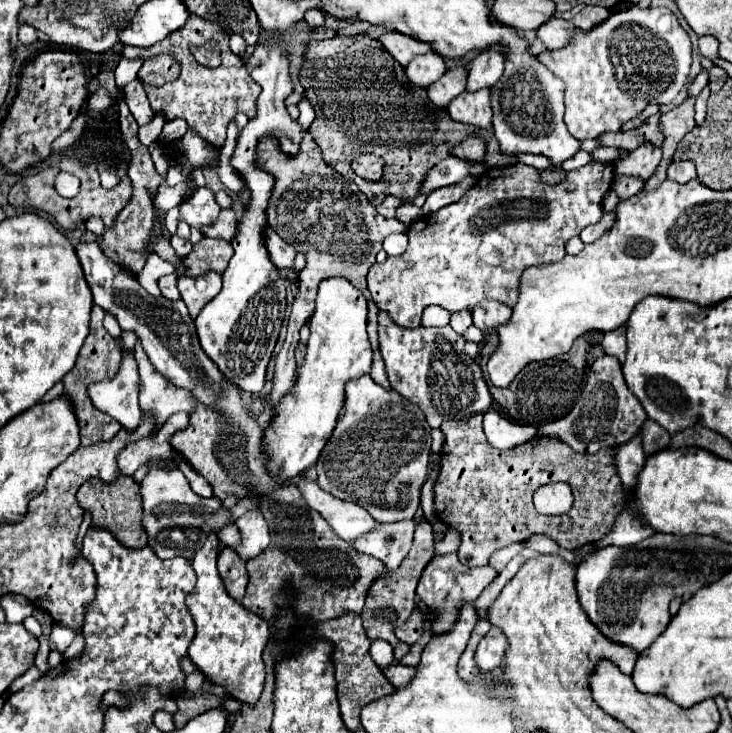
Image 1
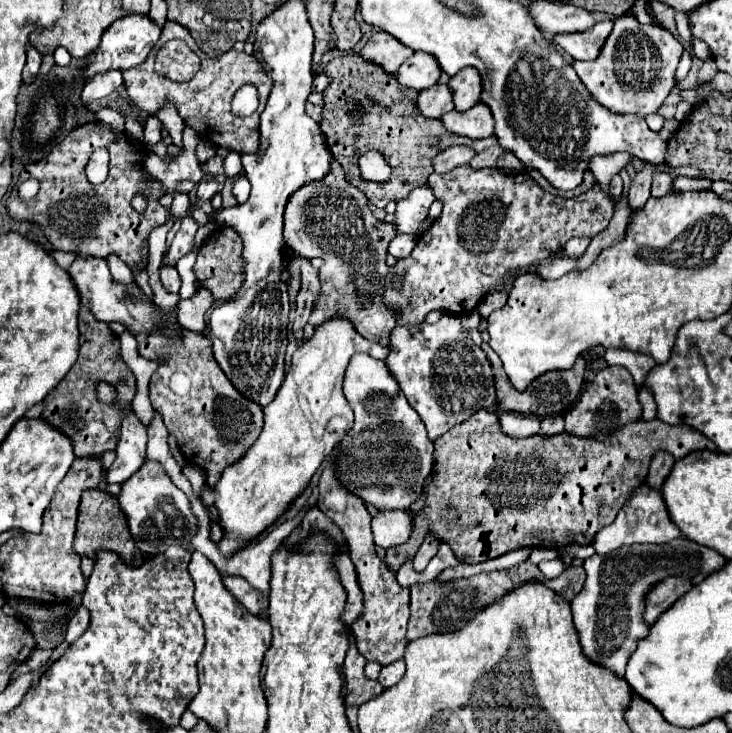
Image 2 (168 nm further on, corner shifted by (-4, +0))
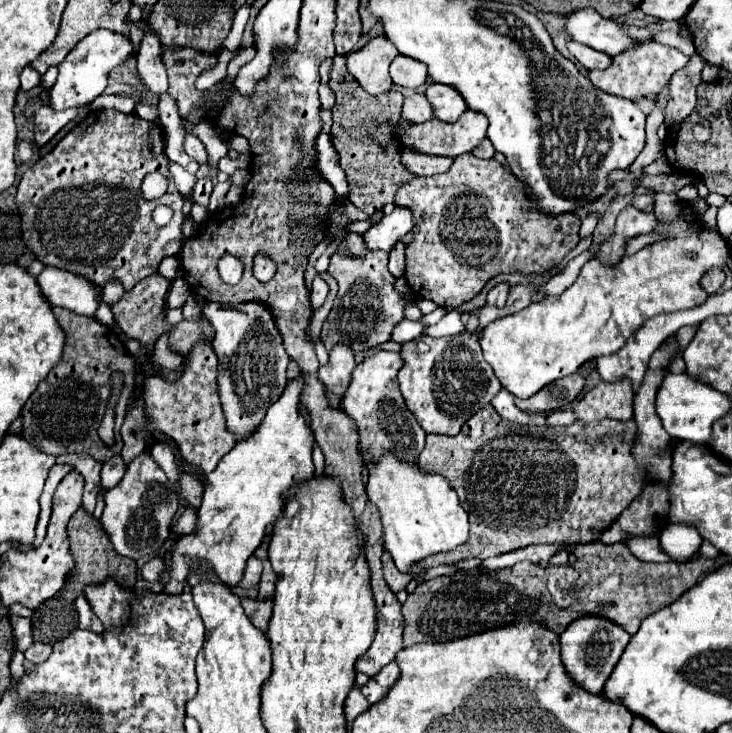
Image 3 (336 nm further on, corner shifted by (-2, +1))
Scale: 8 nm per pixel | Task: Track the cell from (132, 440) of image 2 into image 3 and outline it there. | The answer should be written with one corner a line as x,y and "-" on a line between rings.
114,456
112,460
108,460
104,466
102,466
102,482
100,482
100,490
110,490
114,488
120,478
124,476
126,472
126,466
122,462
120,456

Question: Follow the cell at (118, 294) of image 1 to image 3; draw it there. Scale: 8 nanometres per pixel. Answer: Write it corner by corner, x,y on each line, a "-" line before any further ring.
44,268
38,276
38,286
50,306
60,306
76,314
94,316
100,304
94,284
86,284
86,280
78,280
78,276
72,276
70,272

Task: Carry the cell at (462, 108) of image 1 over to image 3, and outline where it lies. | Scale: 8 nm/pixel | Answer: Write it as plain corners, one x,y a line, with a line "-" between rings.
466,110
454,124
442,124
440,120
428,120
422,124
414,124
410,128
398,128
396,136
400,140
400,144
412,152
422,152
422,154
430,154
430,156
450,156
456,158
460,154
472,152
484,138
486,138
486,128
488,128
488,120
486,116
478,114
478,112
470,112

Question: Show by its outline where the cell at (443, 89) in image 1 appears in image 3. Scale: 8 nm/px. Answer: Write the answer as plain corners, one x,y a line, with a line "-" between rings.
410,94
406,100
404,100
404,106
402,106
402,112
400,112
400,118
404,122
410,122
410,124
420,124
420,122
426,122
430,120
430,104
426,104
426,96
422,94

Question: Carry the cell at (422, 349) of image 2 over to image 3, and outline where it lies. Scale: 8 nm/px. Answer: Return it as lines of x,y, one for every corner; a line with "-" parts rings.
480,328
450,338
420,336
402,346
400,352
406,364
398,372
400,392
424,432
456,436
464,422
480,408
488,406
502,388
482,356
478,336

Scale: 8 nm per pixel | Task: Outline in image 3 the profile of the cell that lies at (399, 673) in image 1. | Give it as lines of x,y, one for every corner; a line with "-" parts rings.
390,662
376,676
372,676
366,682
366,686
362,686
362,694
370,700
370,704
376,704
388,694
388,690
398,682
398,678
400,678
400,668
396,662

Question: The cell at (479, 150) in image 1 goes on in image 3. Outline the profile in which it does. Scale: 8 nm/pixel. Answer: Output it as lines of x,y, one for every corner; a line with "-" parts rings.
406,150
400,154
400,162
414,176
434,176
434,174
446,172
454,160
442,158
442,156
422,156

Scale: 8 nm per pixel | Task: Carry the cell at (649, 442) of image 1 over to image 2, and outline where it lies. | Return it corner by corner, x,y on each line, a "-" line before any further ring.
656,451
654,457
652,457
652,461
650,461
650,469
648,469
646,481
654,489
660,489
660,485
664,483
664,477
670,473
672,465
674,465
672,453
668,453
668,451

